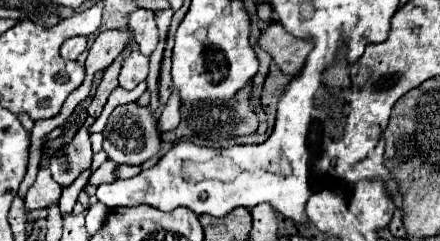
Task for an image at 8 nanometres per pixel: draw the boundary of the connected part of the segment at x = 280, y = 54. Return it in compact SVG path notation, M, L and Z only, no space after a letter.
M278 22L268 24L268 28L260 32L258 46L272 56L274 64L284 74L290 74L290 76L300 72L300 66L304 64L306 54L312 50L310 42L288 34Z

